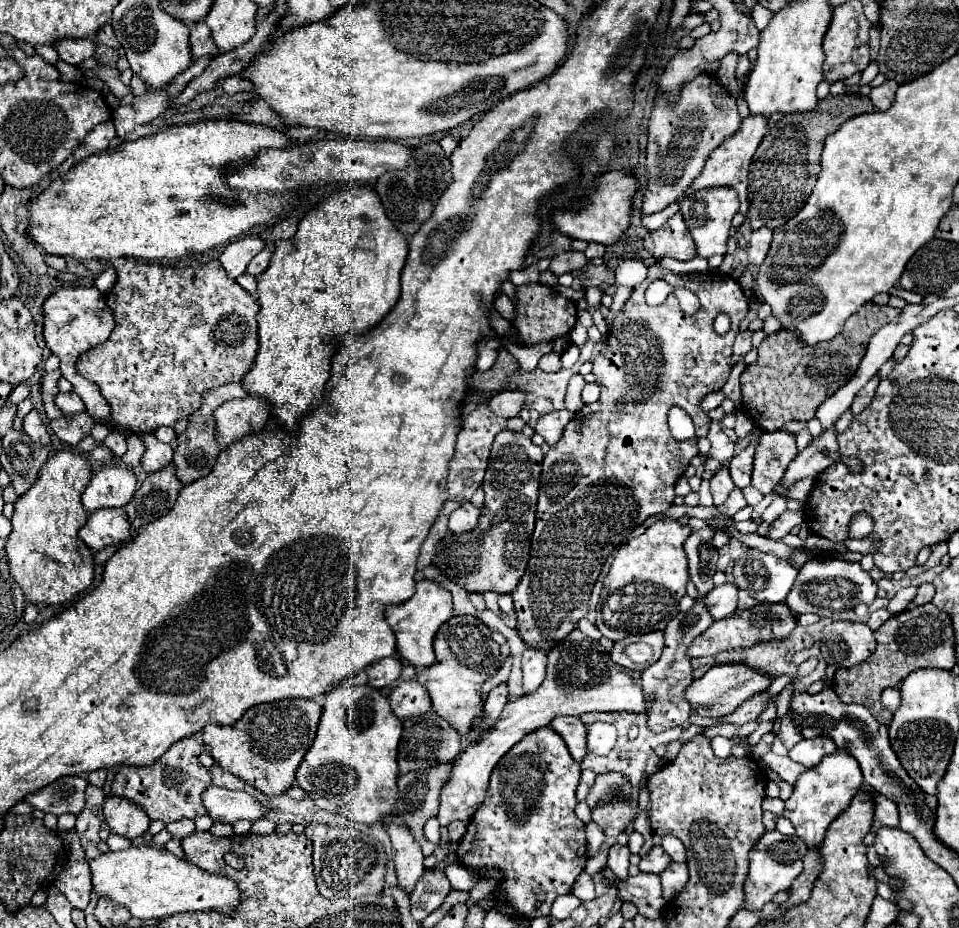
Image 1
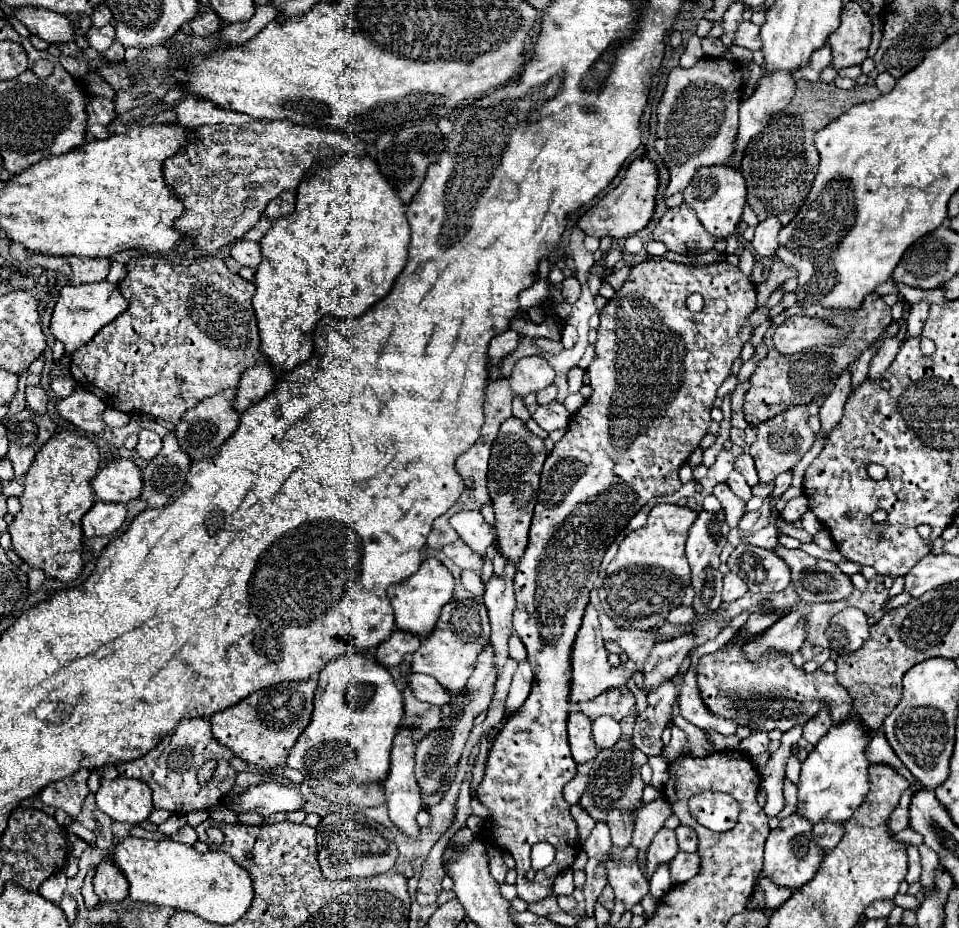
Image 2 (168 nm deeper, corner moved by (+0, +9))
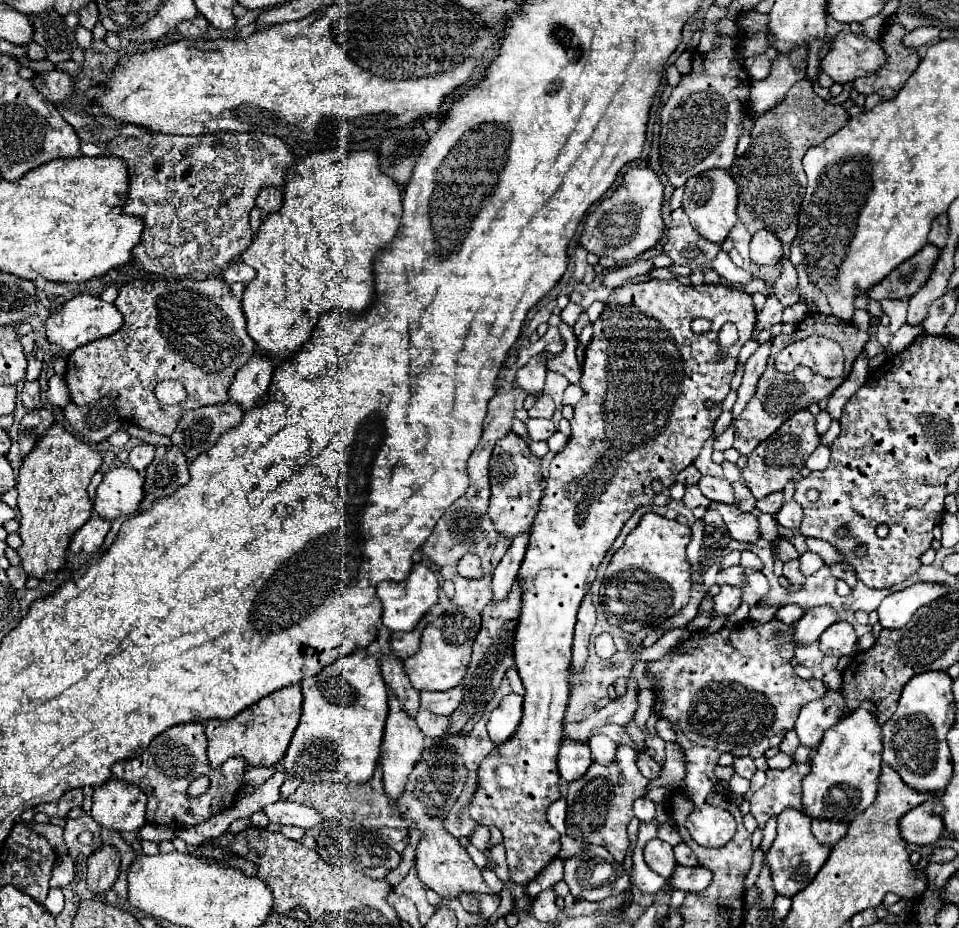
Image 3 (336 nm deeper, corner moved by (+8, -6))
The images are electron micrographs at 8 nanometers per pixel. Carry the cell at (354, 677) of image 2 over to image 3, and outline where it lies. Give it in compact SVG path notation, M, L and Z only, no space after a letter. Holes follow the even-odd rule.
M358 649L356 653L344 655L316 677L302 681L302 717L294 731L294 737L288 745L286 755L276 763L276 773L250 797L238 799L230 809L210 817L206 823L196 827L180 829L178 837L186 843L198 847L206 839L214 839L222 835L228 825L236 819L250 819L252 813L262 811L268 803L280 799L280 785L294 775L304 783L366 783L378 763L380 763L380 745L382 745L382 731L386 725L388 715L388 689L380 675L380 665L376 657L372 657L366 649Z

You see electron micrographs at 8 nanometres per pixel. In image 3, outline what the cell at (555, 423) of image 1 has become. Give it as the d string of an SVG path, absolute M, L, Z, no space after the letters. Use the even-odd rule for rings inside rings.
M528 419L526 427L528 427L528 437L532 441L546 441L556 431L550 419Z

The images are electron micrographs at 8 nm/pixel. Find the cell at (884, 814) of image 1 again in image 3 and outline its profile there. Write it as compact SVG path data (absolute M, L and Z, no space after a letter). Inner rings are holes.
M930 797L922 805L910 809L906 815L900 819L900 835L906 843L916 843L916 845L930 845L934 843L942 831L942 819L932 813L932 805L936 803L936 797Z

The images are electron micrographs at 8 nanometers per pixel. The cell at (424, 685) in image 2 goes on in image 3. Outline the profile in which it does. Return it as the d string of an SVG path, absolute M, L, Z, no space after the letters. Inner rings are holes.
M454 687L446 693L420 693L420 705L428 711L434 711L434 715L450 715L454 707L458 707L462 701L462 687Z

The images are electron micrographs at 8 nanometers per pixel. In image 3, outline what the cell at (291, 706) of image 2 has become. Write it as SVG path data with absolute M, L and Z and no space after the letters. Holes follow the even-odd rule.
M292 685L280 691L270 693L258 703L246 707L236 717L228 721L208 721L206 737L208 737L208 759L210 767L220 767L230 757L242 757L250 767L272 767L282 759L286 747L298 727L302 711L302 689L300 685Z

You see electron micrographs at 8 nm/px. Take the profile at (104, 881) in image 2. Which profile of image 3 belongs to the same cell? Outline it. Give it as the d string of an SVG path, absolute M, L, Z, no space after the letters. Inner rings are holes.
M102 845L88 857L88 889L92 895L100 897L112 889L118 879L118 863L120 853L110 845Z

